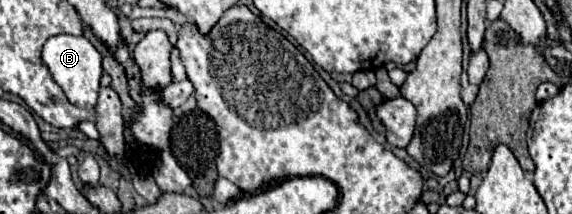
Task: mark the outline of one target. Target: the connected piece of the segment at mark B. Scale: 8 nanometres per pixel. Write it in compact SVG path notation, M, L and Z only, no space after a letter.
M55 35L47 39L43 47L43 61L49 67L55 83L65 91L69 101L81 109L93 109L99 95L99 79L103 73L101 67L101 53L93 47L93 43L87 37L75 37L75 35Z

